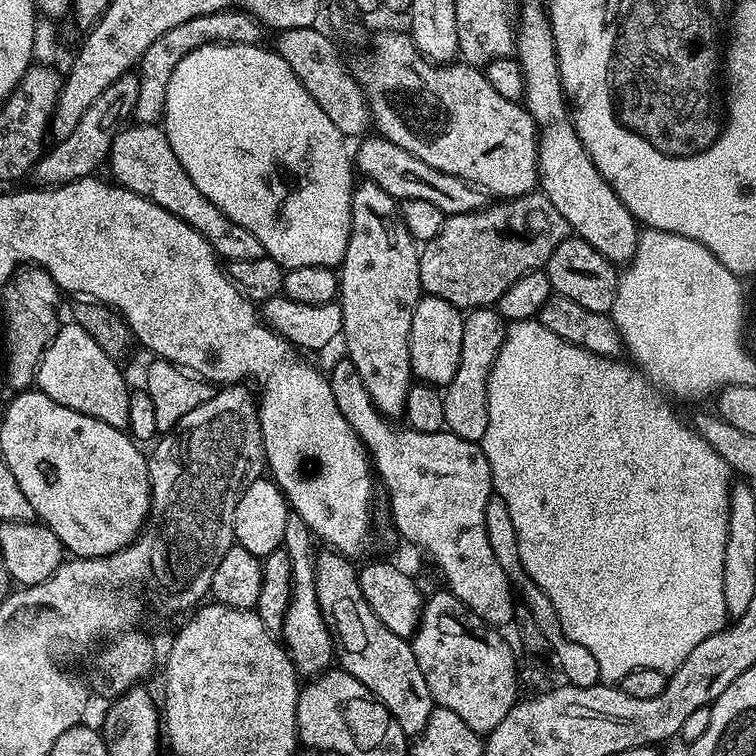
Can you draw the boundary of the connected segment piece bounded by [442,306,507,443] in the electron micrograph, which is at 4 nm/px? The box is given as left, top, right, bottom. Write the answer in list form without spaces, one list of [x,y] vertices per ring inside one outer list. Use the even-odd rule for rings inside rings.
[[[493,307],[471,309],[464,318],[462,355],[454,378],[443,391],[445,429],[456,437],[479,443],[488,421],[488,372],[501,348],[507,328],[503,316]]]

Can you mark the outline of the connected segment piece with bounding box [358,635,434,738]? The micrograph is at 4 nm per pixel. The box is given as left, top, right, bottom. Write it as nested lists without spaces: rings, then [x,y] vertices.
[[[405,637],[384,638],[380,648],[370,648],[360,656],[360,676],[358,682],[366,686],[390,710],[390,714],[402,726],[404,735],[415,738],[426,726],[434,704],[430,694],[430,686],[426,686],[426,678],[422,678],[422,670],[418,670],[418,662],[412,653],[412,645]]]

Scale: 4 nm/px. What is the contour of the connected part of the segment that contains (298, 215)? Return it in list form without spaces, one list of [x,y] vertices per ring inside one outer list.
[[[207,44],[190,54],[186,54],[186,58],[182,58],[182,62],[178,62],[178,66],[174,66],[174,74],[170,74],[170,86],[166,86],[166,106],[162,117],[162,127],[170,146],[174,150],[174,154],[178,154],[178,162],[182,162],[182,170],[186,170],[186,174],[190,174],[190,182],[194,182],[194,186],[198,186],[198,190],[202,190],[202,194],[206,194],[206,198],[210,198],[210,202],[214,202],[214,206],[218,206],[218,210],[222,210],[222,214],[226,214],[226,218],[230,218],[230,222],[238,222],[238,226],[250,230],[250,234],[254,234],[254,238],[258,238],[258,242],[262,242],[264,255],[274,262],[278,262],[280,267],[285,270],[297,268],[298,266],[336,268],[344,261],[346,246],[350,242],[350,230],[352,229],[352,194],[354,191],[352,176],[354,177],[354,164],[350,159],[350,148],[344,145],[347,144],[346,137],[340,133],[338,126],[334,126],[334,122],[330,122],[326,110],[322,110],[322,106],[318,106],[318,102],[314,102],[314,98],[310,98],[310,90],[306,90],[306,86],[302,86],[302,82],[298,82],[298,74],[294,74],[294,70],[286,62],[286,58],[279,56],[271,47],[264,47],[260,44]]]

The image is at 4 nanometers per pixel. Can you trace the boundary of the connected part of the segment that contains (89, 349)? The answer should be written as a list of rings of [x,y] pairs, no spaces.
[[[68,322],[68,325],[65,323],[58,328],[56,336],[42,354],[34,384],[39,391],[54,398],[54,402],[58,402],[62,406],[70,406],[70,410],[78,410],[78,414],[98,418],[98,422],[106,422],[106,426],[124,430],[128,426],[130,385],[124,381],[120,367],[121,365],[117,361],[110,358],[110,354],[106,354],[106,350],[102,350],[102,346],[98,346],[98,342],[94,342],[94,338],[90,338],[90,334],[86,334],[86,330],[82,330],[82,326],[78,326],[75,322]]]

